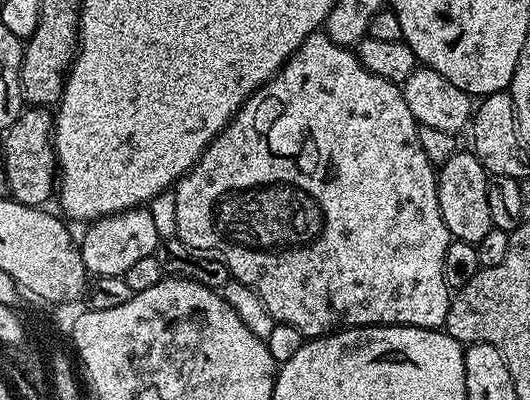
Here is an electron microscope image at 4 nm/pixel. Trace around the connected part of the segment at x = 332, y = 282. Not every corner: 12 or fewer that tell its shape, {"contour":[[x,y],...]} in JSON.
{"contour":[[320,30],[174,185],[305,338],[442,329],[398,83]]}

